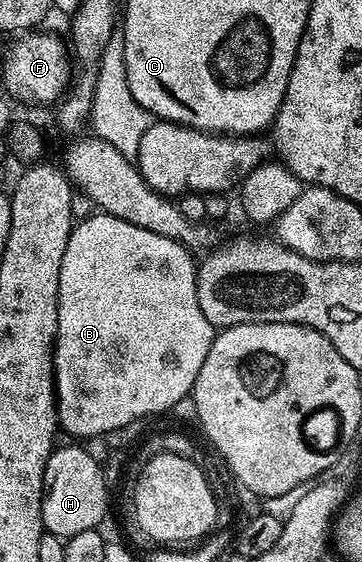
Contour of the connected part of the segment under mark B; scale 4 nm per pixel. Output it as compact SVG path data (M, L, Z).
M94 211L91 217L77 222L70 231L68 247L64 247L64 259L60 263L60 291L58 292L58 338L54 341L54 391L58 403L58 423L63 434L71 433L71 438L97 437L102 439L106 433L124 427L133 420L153 418L153 413L173 410L180 399L191 396L196 383L196 375L200 375L200 367L204 367L204 359L208 359L208 351L216 336L216 326L204 319L204 311L200 311L200 299L196 295L198 286L198 265L195 254L185 249L179 241L168 239L164 235L156 235L156 231L148 231L144 227L136 227L132 223L124 223L124 219L116 219L101 211Z

